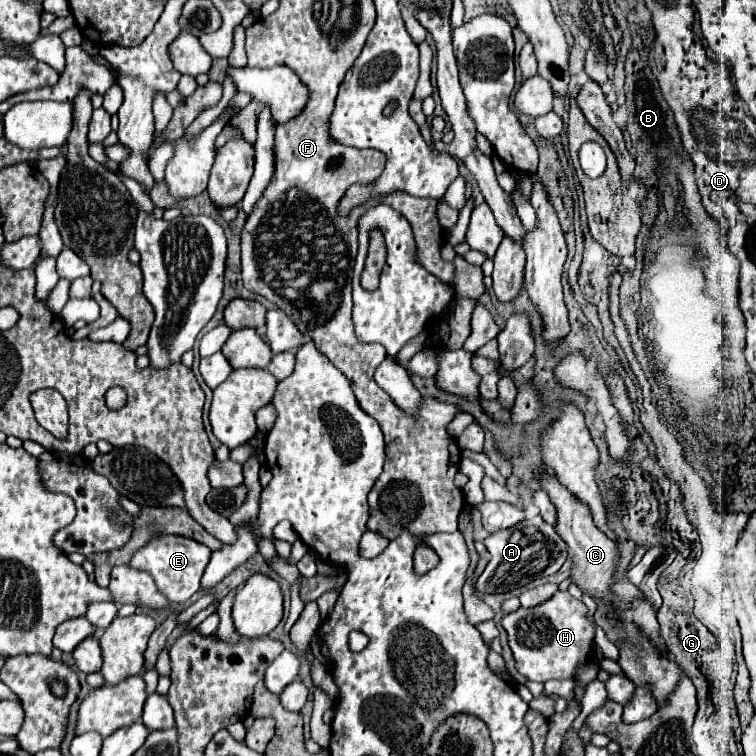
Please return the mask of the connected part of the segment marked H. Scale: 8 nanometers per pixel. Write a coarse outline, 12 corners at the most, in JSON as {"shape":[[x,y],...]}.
{"shape":[[557,591],[503,617],[517,671],[571,679],[593,659],[595,621]]}

